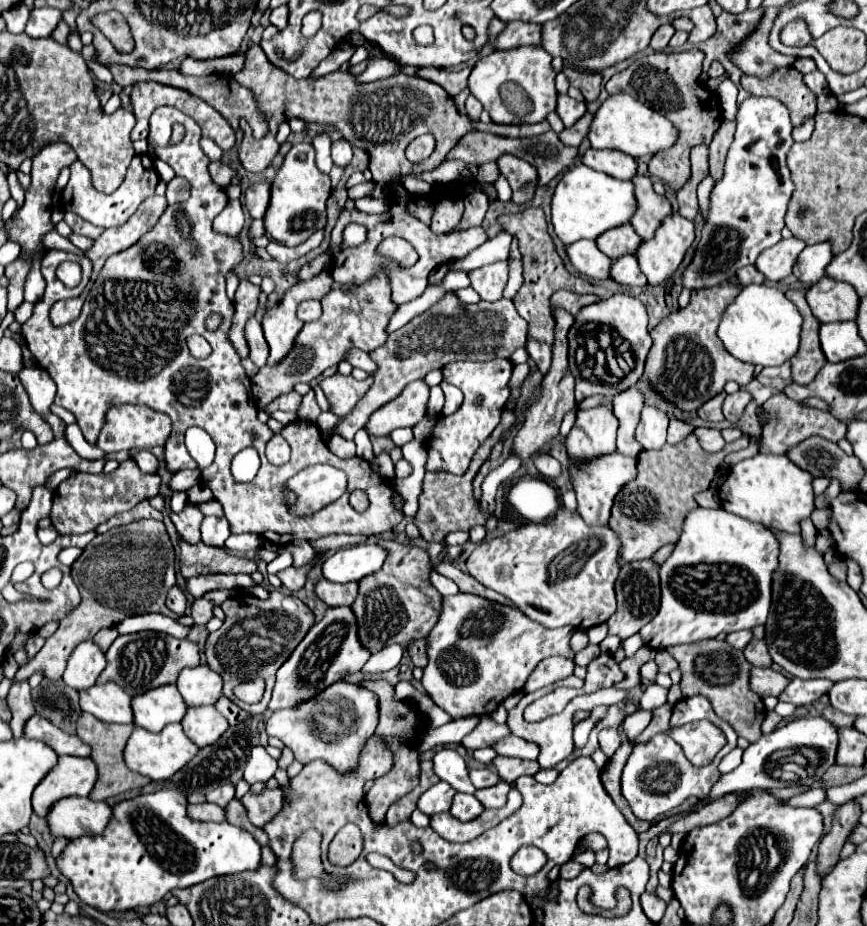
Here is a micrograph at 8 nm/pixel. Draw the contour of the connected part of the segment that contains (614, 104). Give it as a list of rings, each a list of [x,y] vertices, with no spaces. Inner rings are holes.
[[[626,93],[610,95],[600,105],[588,133],[588,139],[594,149],[618,149],[636,159],[642,155],[656,155],[664,149],[670,149],[672,145],[676,145],[676,137],[676,127],[666,117],[662,117],[660,113],[652,111],[650,107],[642,105]]]

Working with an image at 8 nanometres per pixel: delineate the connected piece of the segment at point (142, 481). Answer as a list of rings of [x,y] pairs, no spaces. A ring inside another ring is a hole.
[[[132,457],[122,461],[118,469],[112,473],[98,473],[98,475],[74,473],[68,479],[64,479],[54,491],[54,505],[50,513],[52,525],[58,531],[58,535],[86,533],[94,529],[98,523],[108,521],[112,515],[130,511],[142,499],[158,495],[160,485],[162,485],[160,475],[140,471],[140,467],[136,465],[136,461],[132,461]]]

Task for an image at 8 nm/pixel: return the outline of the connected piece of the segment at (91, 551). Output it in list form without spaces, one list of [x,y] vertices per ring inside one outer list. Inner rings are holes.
[[[154,519],[132,521],[96,535],[72,565],[72,579],[82,595],[78,609],[60,621],[58,631],[46,639],[44,647],[36,653],[34,659],[30,659],[30,663],[18,669],[12,683],[28,681],[38,671],[46,679],[62,679],[68,657],[72,655],[72,649],[80,645],[80,641],[90,641],[100,629],[116,627],[126,617],[162,613],[178,619],[178,615],[164,605],[168,589],[176,585],[174,559],[174,545],[164,529],[164,523]]]

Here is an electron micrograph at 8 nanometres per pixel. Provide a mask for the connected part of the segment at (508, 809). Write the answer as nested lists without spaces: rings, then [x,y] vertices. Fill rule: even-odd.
[[[512,787],[510,793],[508,793],[508,803],[500,809],[484,811],[480,817],[476,817],[468,823],[462,823],[458,819],[454,819],[450,813],[436,813],[436,815],[430,817],[430,827],[442,839],[448,839],[452,843],[466,843],[466,841],[476,839],[478,835],[482,835],[486,829],[498,825],[500,821],[504,821],[512,813],[516,813],[516,809],[520,809],[520,805],[522,805],[520,791],[516,787]]]

